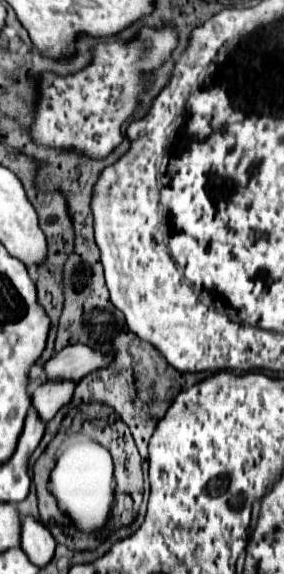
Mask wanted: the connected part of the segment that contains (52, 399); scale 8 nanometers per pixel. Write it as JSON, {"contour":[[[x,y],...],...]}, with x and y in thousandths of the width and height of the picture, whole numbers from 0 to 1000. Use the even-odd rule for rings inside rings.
{"contour":[[[165,664],[158,671],[137,671],[116,685],[116,709],[137,726],[173,737],[222,706],[250,702],[264,674],[264,664]]]}

